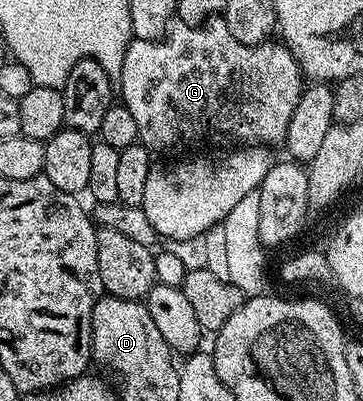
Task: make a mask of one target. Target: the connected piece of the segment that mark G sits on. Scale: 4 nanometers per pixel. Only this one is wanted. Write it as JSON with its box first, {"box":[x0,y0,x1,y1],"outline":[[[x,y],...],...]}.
{"box":[120,16,303,152],"outline":[[[215,16],[201,26],[175,21],[160,40],[134,38],[124,52],[120,102],[136,119],[138,142],[151,152],[170,150],[205,134],[227,134],[238,144],[271,144],[285,139],[288,122],[292,120],[292,112],[296,112],[296,104],[300,104],[303,89],[302,69],[285,44],[278,40],[267,40],[258,46],[240,44],[228,32],[226,21]]]}

